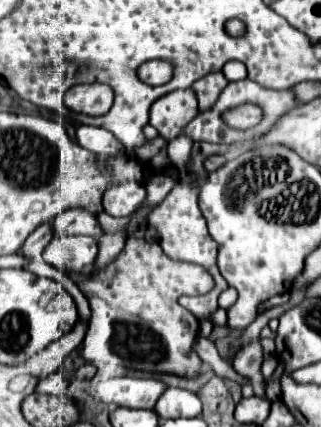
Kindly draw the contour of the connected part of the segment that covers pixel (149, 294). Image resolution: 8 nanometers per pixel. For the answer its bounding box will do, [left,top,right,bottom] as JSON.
[74,236,214,378]

